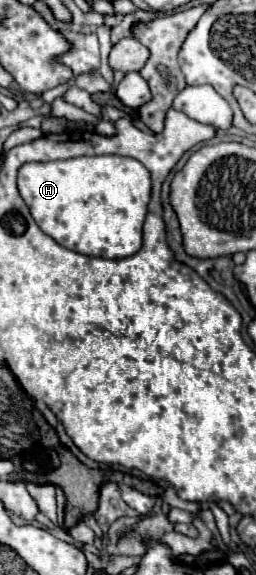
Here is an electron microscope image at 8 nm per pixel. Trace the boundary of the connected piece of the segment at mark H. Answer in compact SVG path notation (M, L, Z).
M102 155L74 157L50 163L24 163L18 171L18 191L24 203L30 207L30 213L38 227L70 251L90 257L124 259L142 247L142 225L150 201L150 173L140 161L132 157Z

